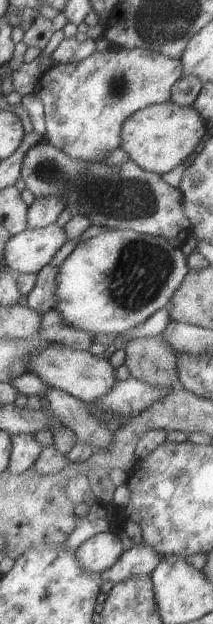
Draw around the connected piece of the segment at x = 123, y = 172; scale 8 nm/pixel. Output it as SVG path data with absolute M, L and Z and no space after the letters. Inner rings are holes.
M43 140L26 152L21 178L36 200L58 197L72 215L84 215L95 226L162 236L180 249L193 235L192 222L182 209L179 188L169 185L162 175L146 171L132 160L124 161L118 167L110 167L105 160L80 161Z

